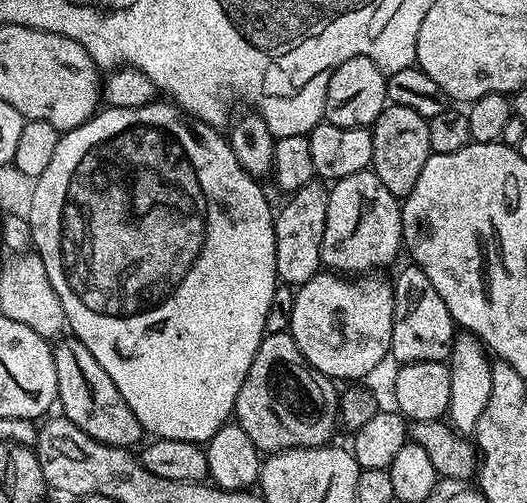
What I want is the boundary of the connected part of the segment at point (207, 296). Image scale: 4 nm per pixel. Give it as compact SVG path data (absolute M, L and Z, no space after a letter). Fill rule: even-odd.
M153 99L147 105L139 105L136 109L104 107L86 123L61 132L58 139L58 148L54 150L54 156L50 158L50 164L42 170L42 175L35 177L33 183L34 195L31 200L29 217L27 219L30 231L32 232L32 249L35 256L42 259L42 263L46 267L46 275L50 279L50 284L54 287L58 299L61 300L62 311L65 312L65 319L67 321L67 328L70 331L72 329L71 336L75 340L81 341L86 347L86 351L90 351L90 355L94 355L94 359L98 359L98 367L102 367L102 371L106 371L106 375L110 375L110 379L114 379L114 387L118 387L122 399L126 399L126 403L132 408L134 415L138 415L142 427L149 434L152 433L151 436L156 439L165 437L166 439L178 439L179 441L206 443L233 416L236 400L238 399L238 391L242 387L242 379L246 379L246 371L250 371L250 363L254 363L254 355L258 351L261 341L266 336L264 331L266 327L266 311L270 311L270 299L274 299L274 291L278 287L274 209L268 206L268 197L260 190L261 182L257 178L251 177L242 167L242 163L238 163L234 151L228 145L227 136L223 132L219 133L218 130L219 128L208 125L205 121L199 121L197 117L185 115L179 105L168 99L166 101Z

